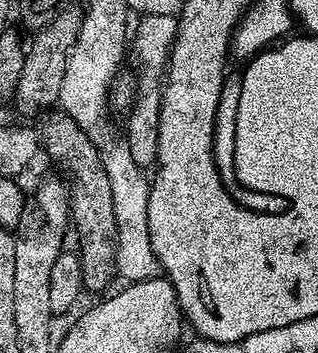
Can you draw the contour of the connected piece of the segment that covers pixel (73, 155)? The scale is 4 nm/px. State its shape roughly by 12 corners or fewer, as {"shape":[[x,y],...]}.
{"shape":[[65,110],[41,147],[66,171],[83,289],[116,279],[118,227],[102,152]]}

